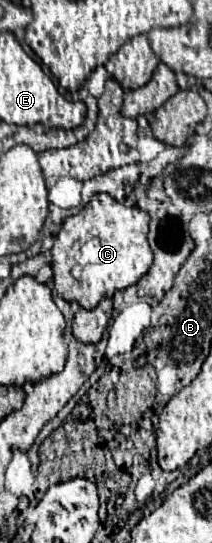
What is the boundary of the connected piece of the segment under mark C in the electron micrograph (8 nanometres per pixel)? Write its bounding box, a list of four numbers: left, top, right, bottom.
[51,194,153,308]

